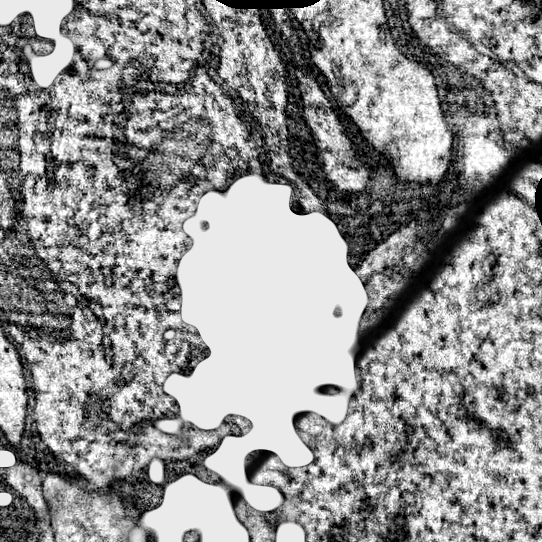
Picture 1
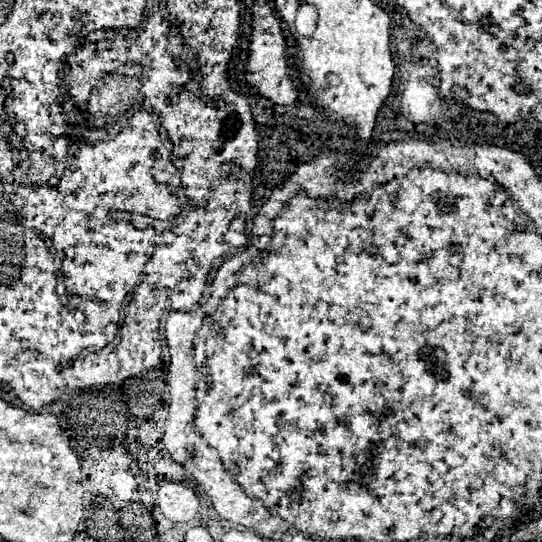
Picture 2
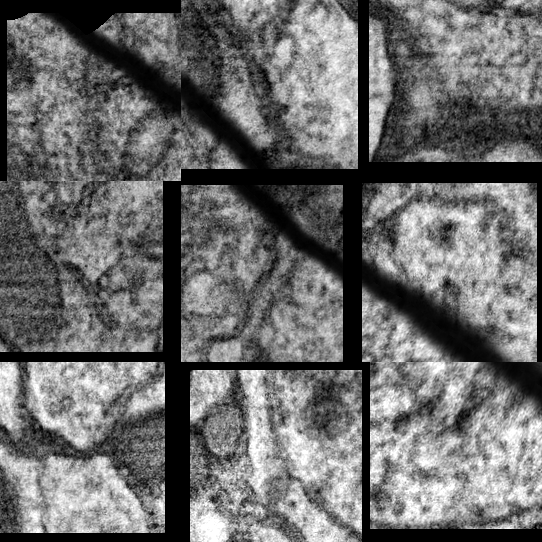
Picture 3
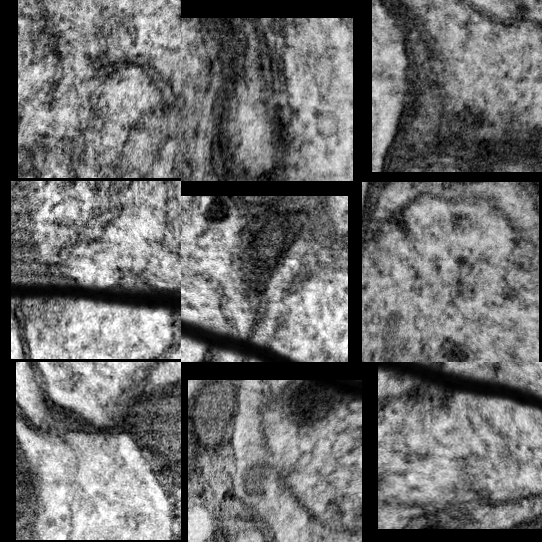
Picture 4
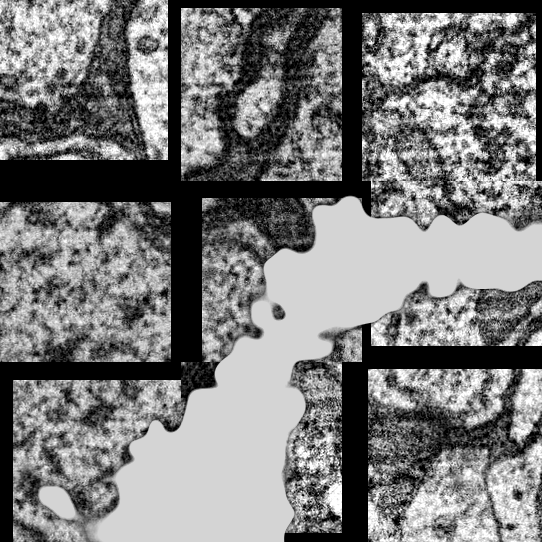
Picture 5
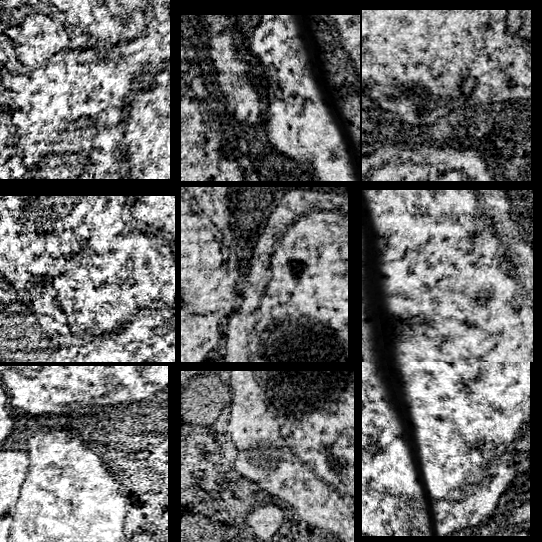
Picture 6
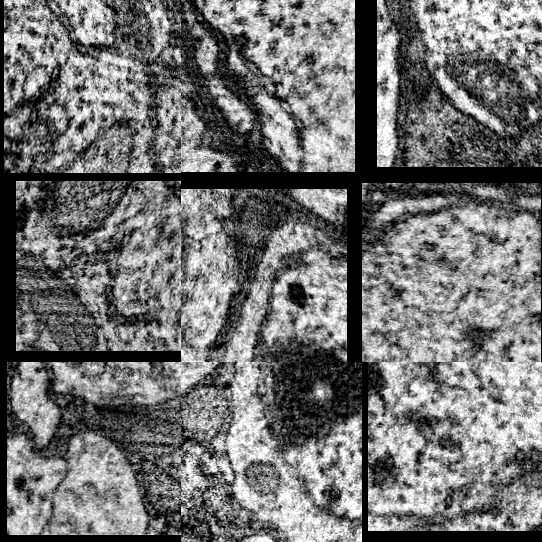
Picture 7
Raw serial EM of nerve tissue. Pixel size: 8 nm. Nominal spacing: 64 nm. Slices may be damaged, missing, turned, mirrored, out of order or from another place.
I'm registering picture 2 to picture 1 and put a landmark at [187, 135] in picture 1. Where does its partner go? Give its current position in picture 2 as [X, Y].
[134, 67]

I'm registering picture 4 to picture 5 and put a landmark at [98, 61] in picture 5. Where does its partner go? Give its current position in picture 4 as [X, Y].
[431, 90]

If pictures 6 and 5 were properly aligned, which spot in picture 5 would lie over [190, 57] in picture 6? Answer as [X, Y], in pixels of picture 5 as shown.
[316, 83]

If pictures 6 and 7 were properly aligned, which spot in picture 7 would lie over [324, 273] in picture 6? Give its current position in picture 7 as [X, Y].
[325, 301]

